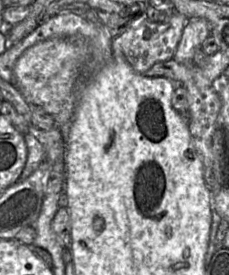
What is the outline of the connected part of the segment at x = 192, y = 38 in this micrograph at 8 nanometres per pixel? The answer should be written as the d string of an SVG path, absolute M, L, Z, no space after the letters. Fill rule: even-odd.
M189 19L183 29L173 60L182 64L193 62L195 52L208 37L210 37L210 26L206 19Z

